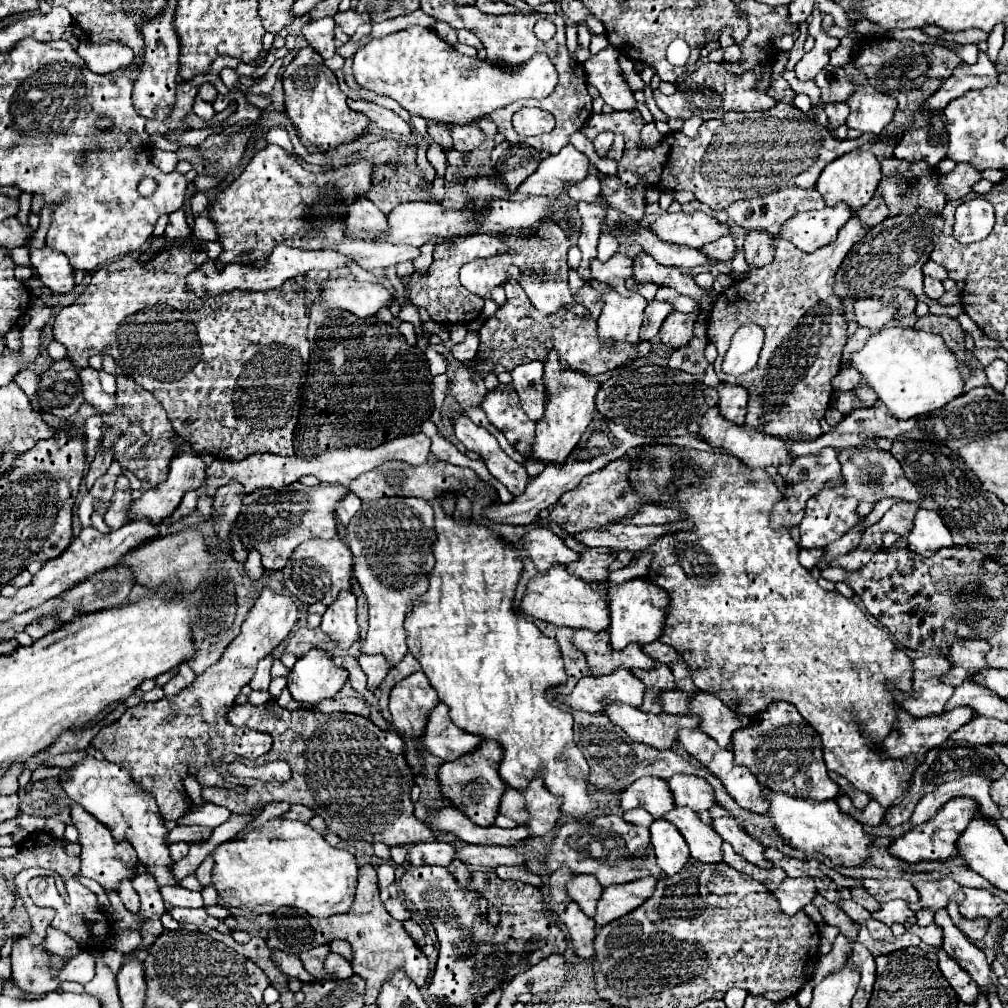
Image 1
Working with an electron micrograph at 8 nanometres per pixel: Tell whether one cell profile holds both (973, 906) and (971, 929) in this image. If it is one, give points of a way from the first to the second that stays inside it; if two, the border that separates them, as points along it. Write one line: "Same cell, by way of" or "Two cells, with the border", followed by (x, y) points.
Two cells, with the border (959, 906), (960, 913), (966, 919), (974, 920), (979, 918), (986, 918), (989, 920)

